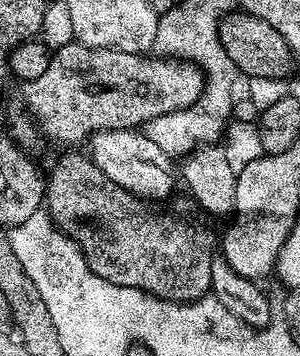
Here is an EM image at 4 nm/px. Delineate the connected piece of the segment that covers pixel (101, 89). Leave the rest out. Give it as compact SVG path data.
M72 42L60 49L51 52L51 61L49 62L49 70L45 70L45 74L40 74L38 78L26 81L22 85L23 96L27 99L26 111L33 117L36 125L41 129L42 135L52 136L55 140L60 140L61 143L67 144L63 146L79 146L94 134L94 132L104 132L105 130L125 130L126 128L142 129L148 121L153 118L161 118L165 114L173 114L182 108L188 108L197 100L200 94L203 93L205 83L205 75L202 69L196 64L192 64L188 60L168 58L156 54L125 54L125 50L113 50L112 48L94 48L93 46L85 46L78 42Z

